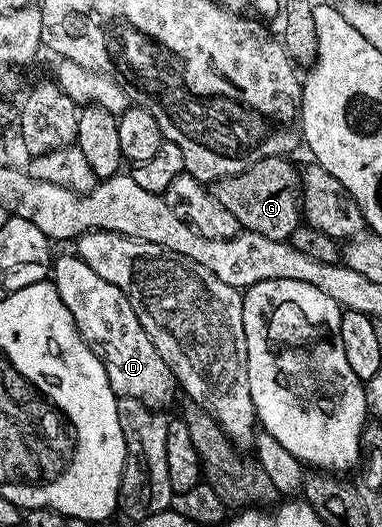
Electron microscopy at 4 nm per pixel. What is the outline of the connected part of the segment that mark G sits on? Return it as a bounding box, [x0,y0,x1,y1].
[211,155,302,241]

